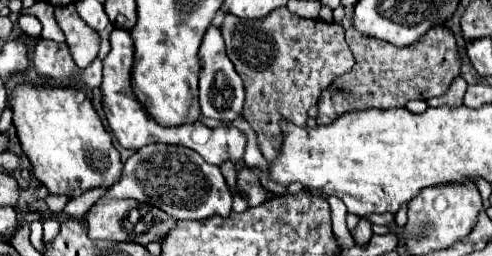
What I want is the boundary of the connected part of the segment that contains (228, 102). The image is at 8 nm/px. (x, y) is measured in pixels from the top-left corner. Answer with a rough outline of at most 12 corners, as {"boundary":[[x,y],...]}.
{"boundary":[[217,26],[199,48],[199,104],[207,118],[235,120],[243,82]]}

